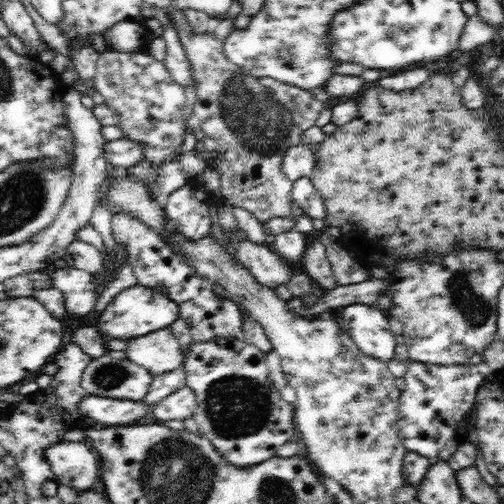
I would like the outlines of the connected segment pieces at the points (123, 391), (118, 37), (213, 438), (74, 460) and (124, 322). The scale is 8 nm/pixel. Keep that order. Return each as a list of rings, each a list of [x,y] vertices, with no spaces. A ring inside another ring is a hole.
[[[108,354],[88,364],[80,386],[90,396],[140,402],[148,394],[152,380],[154,378],[142,366],[128,360],[114,360]]]
[[[118,20],[116,24],[112,24],[112,28],[106,28],[102,36],[110,52],[122,54],[148,52],[154,40],[152,30],[142,20]]]
[[[214,338],[214,340],[206,340],[206,342],[196,342],[196,340],[194,340],[194,342],[184,350],[184,366],[182,366],[182,372],[186,374],[186,388],[188,388],[190,392],[194,392],[194,396],[196,396],[198,408],[196,408],[196,412],[194,412],[194,420],[196,420],[196,424],[198,424],[200,438],[206,438],[206,440],[212,444],[212,448],[224,456],[224,460],[226,460],[228,464],[232,464],[232,466],[236,466],[236,468],[248,468],[248,466],[262,464],[262,462],[274,458],[274,456],[276,456],[276,450],[280,450],[284,444],[288,444],[288,442],[294,438],[294,434],[296,434],[296,408],[290,406],[290,404],[286,404],[286,402],[282,400],[282,394],[278,392],[276,384],[272,382],[272,378],[270,378],[270,368],[268,368],[268,364],[266,364],[266,352],[262,352],[262,350],[256,348],[254,344],[248,344],[244,338]]]
[[[54,442],[44,448],[44,460],[50,464],[50,470],[58,478],[60,486],[72,486],[76,490],[92,490],[94,482],[98,480],[100,470],[100,456],[92,450],[90,442]]]
[[[142,284],[128,288],[124,292],[120,292],[114,300],[108,302],[106,310],[100,314],[100,322],[98,322],[98,330],[106,336],[106,338],[114,338],[114,340],[134,340],[138,336],[148,336],[150,332],[158,332],[162,328],[172,326],[172,322],[180,318],[180,310],[178,304],[168,300],[164,292],[160,290],[152,290],[146,288]]]

